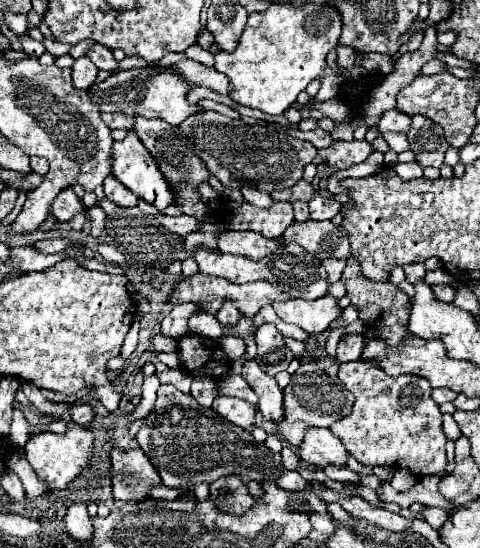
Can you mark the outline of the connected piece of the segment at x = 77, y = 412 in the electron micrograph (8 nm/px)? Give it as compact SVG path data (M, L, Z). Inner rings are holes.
M80 404L80 406L72 408L72 420L80 422L82 426L88 426L94 418L96 418L96 410L88 404Z

